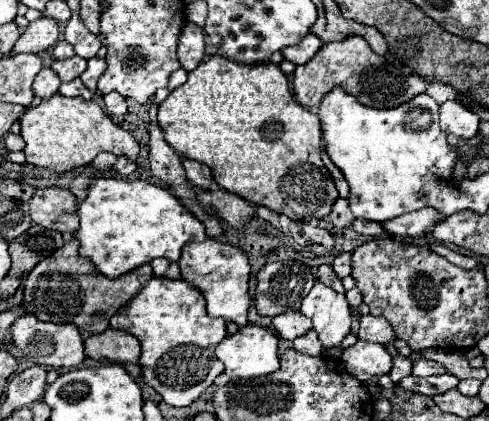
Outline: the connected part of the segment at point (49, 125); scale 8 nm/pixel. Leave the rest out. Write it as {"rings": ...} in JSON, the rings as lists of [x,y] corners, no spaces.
{"rings":[[[56,93],[52,95],[52,99],[30,107],[22,115],[20,125],[20,135],[26,141],[26,163],[54,171],[56,175],[66,175],[70,171],[90,165],[102,151],[114,153],[116,157],[126,157],[130,161],[136,161],[140,153],[140,143],[130,131],[116,125],[98,103],[84,101],[80,97],[64,97]]]}

